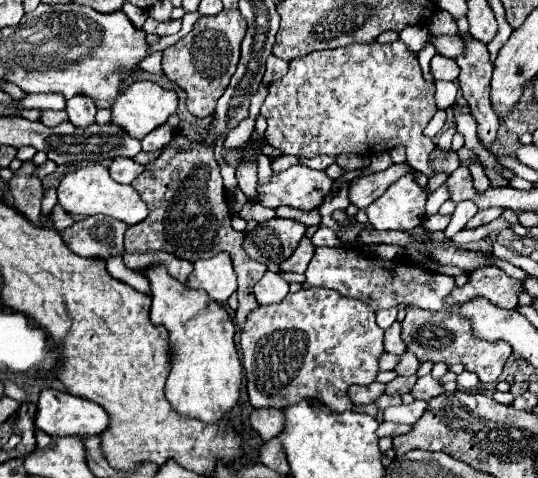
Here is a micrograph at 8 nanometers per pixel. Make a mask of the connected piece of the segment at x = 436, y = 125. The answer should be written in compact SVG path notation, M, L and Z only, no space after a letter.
M437 110L432 120L430 120L428 125L424 129L423 134L425 136L433 138L442 130L445 123L446 123L446 112L444 110Z

